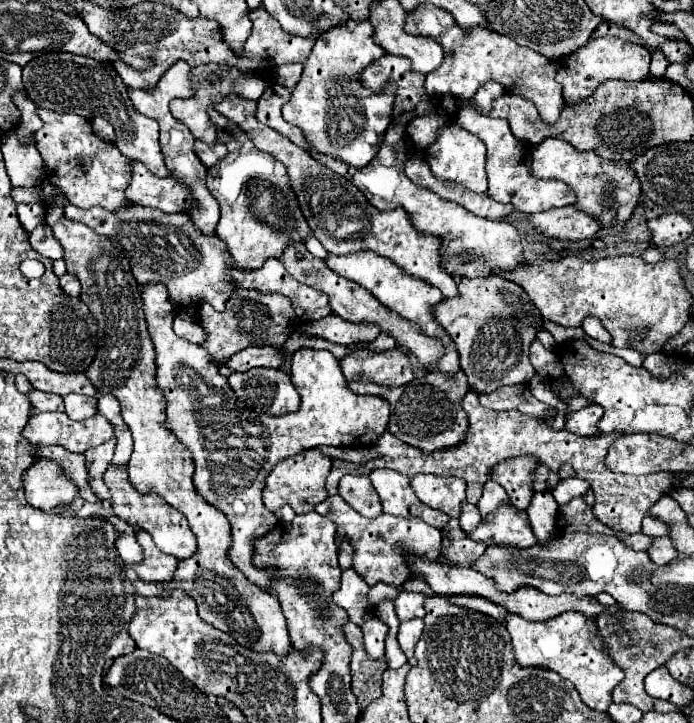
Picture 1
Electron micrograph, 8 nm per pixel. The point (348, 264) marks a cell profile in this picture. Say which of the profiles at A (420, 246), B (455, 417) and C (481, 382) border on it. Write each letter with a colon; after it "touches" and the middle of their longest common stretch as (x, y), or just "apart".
A: touches (395, 264)
B: touches (444, 374)
C: touches (447, 332)

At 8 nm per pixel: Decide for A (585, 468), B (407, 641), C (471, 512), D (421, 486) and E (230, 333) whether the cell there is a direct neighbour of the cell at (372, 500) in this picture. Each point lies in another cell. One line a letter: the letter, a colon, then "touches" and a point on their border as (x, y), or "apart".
A: touches (351, 474)
B: apart
C: apart
D: apart
E: apart

